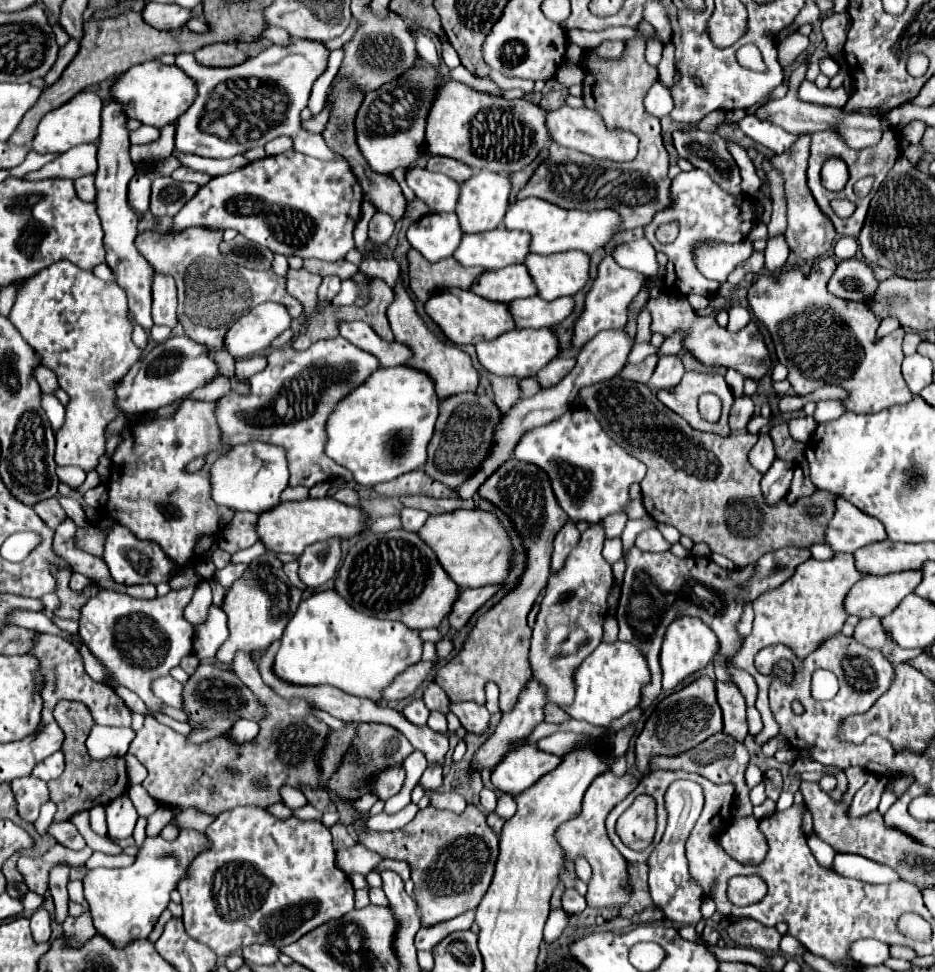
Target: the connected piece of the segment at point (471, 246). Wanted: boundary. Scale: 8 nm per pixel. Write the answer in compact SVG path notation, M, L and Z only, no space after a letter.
M496 228L482 234L464 234L454 258L462 266L482 266L498 270L510 264L522 264L530 252L530 234L520 230Z

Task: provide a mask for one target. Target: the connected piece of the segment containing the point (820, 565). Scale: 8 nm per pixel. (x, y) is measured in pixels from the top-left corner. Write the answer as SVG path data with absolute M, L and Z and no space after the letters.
M836 554L832 560L820 562L820 560L806 560L802 562L802 566L798 566L798 570L794 572L794 576L784 582L782 586L762 594L758 600L754 600L754 628L752 634L744 640L740 652L734 656L734 666L750 672L754 676L754 680L758 682L758 700L756 700L756 708L762 716L764 722L764 730L754 736L756 744L762 746L768 738L778 736L780 726L772 716L772 710L768 706L768 686L770 686L770 676L760 674L754 668L754 656L766 648L766 640L768 644L784 644L788 648L794 650L794 654L804 660L810 652L826 638L834 636L836 632L842 630L848 614L844 608L844 600L846 594L850 592L850 586L854 586L854 582L858 582L860 578L864 578L864 574L854 566L854 554Z

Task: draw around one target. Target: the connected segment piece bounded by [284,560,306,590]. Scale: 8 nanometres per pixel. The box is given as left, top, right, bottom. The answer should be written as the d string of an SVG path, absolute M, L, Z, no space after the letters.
M292 560L292 562L286 562L284 564L284 572L286 572L286 576L290 578L290 582L294 584L294 586L298 586L298 588L306 588L302 582L300 582L300 578L298 578L298 560Z

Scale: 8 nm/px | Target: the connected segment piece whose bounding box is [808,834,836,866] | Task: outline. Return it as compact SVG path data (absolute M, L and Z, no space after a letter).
M810 834L808 844L810 844L814 856L818 858L818 862L820 862L822 866L832 866L834 856L836 856L836 850L834 850L830 844L826 844L826 842L824 842L822 838L818 838L816 834Z

